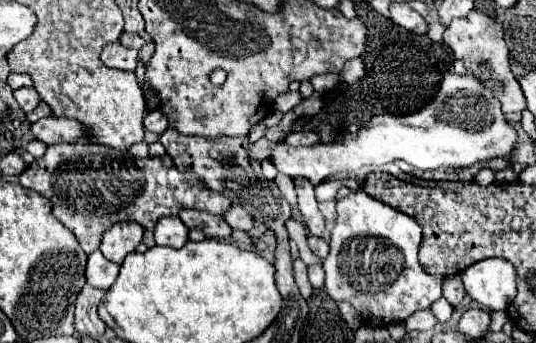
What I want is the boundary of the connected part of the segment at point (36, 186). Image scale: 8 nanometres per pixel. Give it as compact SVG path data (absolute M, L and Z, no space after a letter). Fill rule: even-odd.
M93 142L47 146L45 154L41 158L37 158L33 164L29 164L29 168L19 176L19 184L25 188L31 188L51 200L55 218L75 234L75 238L79 240L85 254L91 254L99 246L101 234L105 230L109 230L113 224L123 222L123 220L137 222L145 230L153 230L153 226L157 224L157 220L161 216L177 216L181 208L207 210L211 214L223 214L229 208L229 200L223 194L207 190L195 174L179 172L169 156L137 160L137 158L129 156L127 152L123 154L121 150L111 150L107 146L99 146Z

